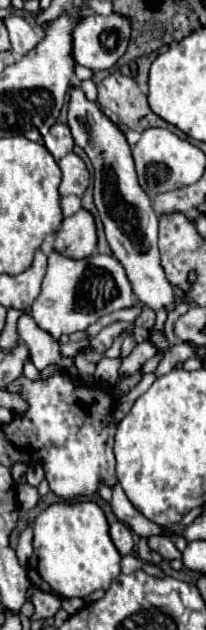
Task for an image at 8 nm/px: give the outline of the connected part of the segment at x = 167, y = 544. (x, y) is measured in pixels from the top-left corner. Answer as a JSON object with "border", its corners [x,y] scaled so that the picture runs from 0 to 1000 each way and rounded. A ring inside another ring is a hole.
{"border":[[[738,851],[738,854],[718,854],[728,857],[728,870],[748,873],[748,876],[767,876],[796,889],[854,889],[854,886],[883,886],[883,876],[845,867],[845,860],[835,860],[835,854],[816,854],[816,851]]]}

